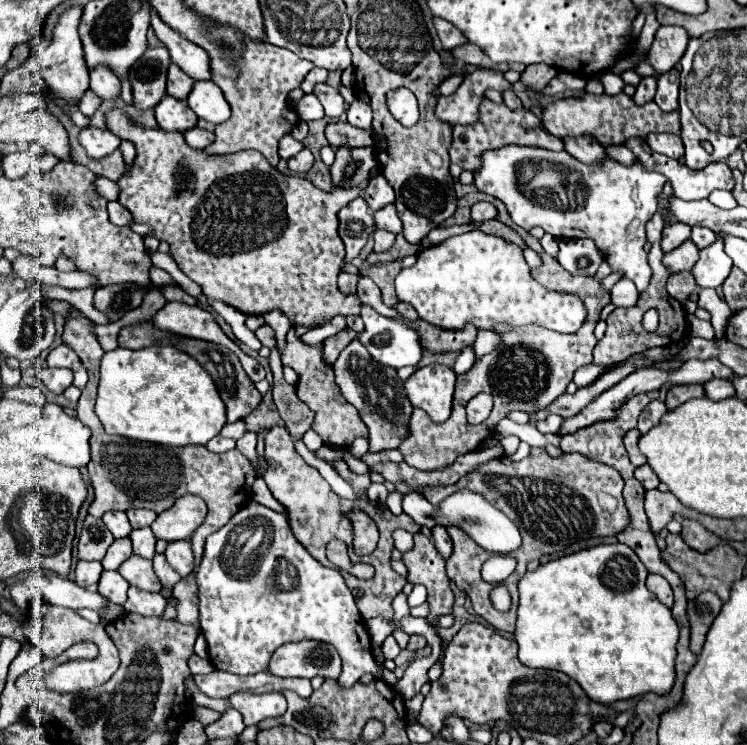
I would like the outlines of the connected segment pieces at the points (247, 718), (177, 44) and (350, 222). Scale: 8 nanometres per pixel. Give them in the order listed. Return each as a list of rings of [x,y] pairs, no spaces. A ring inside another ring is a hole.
[[[269,692],[269,694],[233,694],[231,706],[241,712],[245,726],[259,724],[267,718],[279,718],[287,710],[287,700],[281,692]]]
[[[151,10],[151,26],[157,34],[157,38],[167,46],[171,60],[193,80],[211,80],[209,72],[209,56],[203,48],[189,42],[179,32],[173,32],[159,16]]]
[[[355,198],[339,210],[339,236],[347,250],[347,260],[355,258],[373,232],[373,216],[363,198]]]

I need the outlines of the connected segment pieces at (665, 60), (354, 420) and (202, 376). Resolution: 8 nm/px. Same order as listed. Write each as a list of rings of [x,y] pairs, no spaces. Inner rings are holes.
[[[661,26],[655,34],[655,42],[647,54],[649,64],[659,72],[669,72],[683,56],[689,42],[689,34],[681,26]]]
[[[295,324],[291,326],[291,330],[285,336],[285,350],[281,352],[281,362],[283,362],[283,366],[289,366],[299,374],[297,396],[301,402],[305,402],[315,412],[313,430],[321,436],[323,444],[335,446],[335,448],[349,448],[355,438],[359,438],[359,436],[369,438],[367,426],[359,418],[359,412],[355,412],[355,408],[351,408],[351,404],[347,404],[347,400],[343,400],[343,396],[341,396],[341,392],[333,380],[331,364],[327,364],[323,360],[323,346],[317,348],[317,346],[305,344],[301,340],[301,336],[295,332]]]
[[[175,346],[105,352],[95,412],[107,434],[165,446],[207,444],[227,422],[225,404],[213,378],[195,358]]]

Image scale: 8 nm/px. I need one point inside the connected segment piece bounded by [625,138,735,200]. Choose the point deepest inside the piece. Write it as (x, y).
(688, 184)

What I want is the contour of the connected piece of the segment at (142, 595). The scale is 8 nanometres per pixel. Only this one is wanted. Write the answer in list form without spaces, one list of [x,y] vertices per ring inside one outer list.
[[[135,586],[129,588],[129,598],[123,604],[127,612],[135,612],[141,616],[163,616],[165,612],[165,598],[161,594],[145,592]]]

